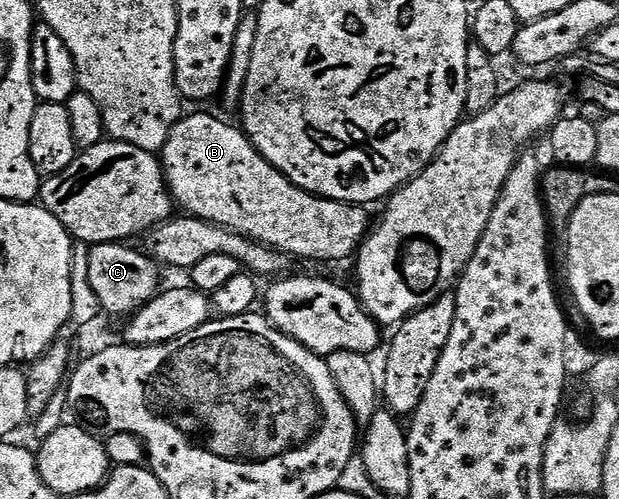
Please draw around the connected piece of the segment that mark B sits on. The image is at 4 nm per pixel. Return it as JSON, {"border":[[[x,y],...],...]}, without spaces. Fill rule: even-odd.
{"border":[[[193,114],[191,116],[184,115],[176,125],[174,125],[172,127],[172,129],[169,132],[169,138],[168,140],[165,142],[165,146],[163,148],[163,150],[161,151],[161,163],[162,166],[164,168],[164,170],[166,171],[166,180],[167,180],[167,184],[168,184],[168,188],[170,190],[170,193],[172,195],[173,200],[181,207],[181,205],[186,209],[184,210],[190,217],[195,217],[195,218],[199,218],[199,219],[203,219],[205,222],[213,222],[215,223],[217,226],[223,226],[223,227],[227,227],[229,230],[233,230],[233,231],[237,231],[239,232],[241,235],[247,235],[248,238],[251,239],[255,239],[257,242],[261,242],[263,243],[265,246],[269,246],[271,248],[273,248],[274,250],[278,250],[281,253],[285,253],[288,254],[288,256],[290,256],[291,258],[313,258],[315,260],[343,260],[347,257],[349,257],[349,259],[357,252],[357,250],[360,249],[360,245],[364,242],[366,236],[368,235],[368,232],[370,231],[371,228],[371,222],[370,222],[370,226],[369,226],[369,216],[368,214],[364,211],[366,210],[362,205],[359,204],[352,204],[352,203],[346,203],[346,202],[339,202],[339,201],[331,201],[329,198],[320,198],[315,194],[311,194],[308,193],[307,191],[299,188],[297,185],[295,185],[292,181],[290,181],[290,179],[288,177],[286,177],[285,174],[279,172],[278,169],[276,169],[273,165],[271,165],[271,161],[273,161],[273,158],[270,158],[269,161],[267,161],[266,158],[269,157],[269,154],[266,154],[265,157],[263,157],[263,153],[265,152],[265,150],[263,150],[261,153],[255,149],[255,147],[253,146],[253,143],[257,140],[257,138],[253,139],[253,141],[251,142],[249,137],[252,136],[253,134],[253,130],[250,130],[247,134],[245,134],[245,132],[240,128],[240,127],[233,127],[209,114]]]}

